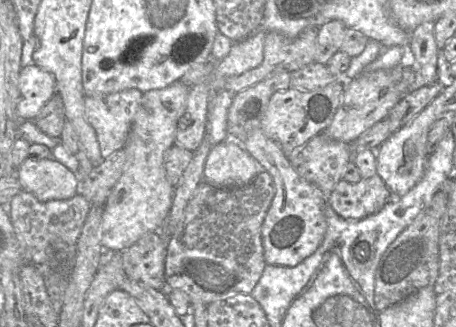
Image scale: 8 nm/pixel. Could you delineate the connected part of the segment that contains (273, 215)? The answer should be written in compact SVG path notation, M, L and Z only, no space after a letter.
M260 129L250 131L244 142L238 145L271 175L274 182L275 195L261 229L264 259L270 265L294 267L312 255L324 238L327 197L317 186L300 176L280 146Z

